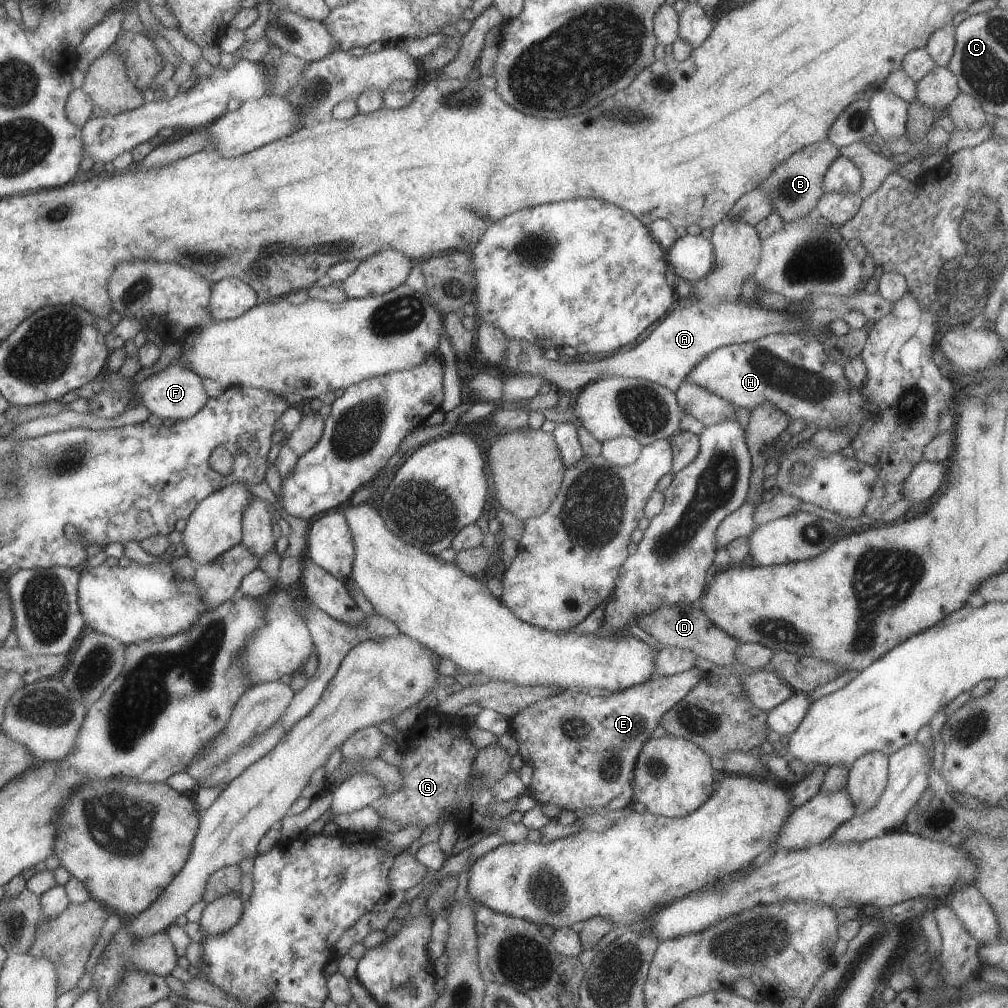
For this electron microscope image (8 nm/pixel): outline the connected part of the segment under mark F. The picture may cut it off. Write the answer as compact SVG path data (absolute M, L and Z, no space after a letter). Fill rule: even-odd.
M174 363L162 372L149 376L138 385L138 390L140 390L140 404L146 406L151 414L155 414L167 423L184 421L195 416L209 400L203 385L203 378Z

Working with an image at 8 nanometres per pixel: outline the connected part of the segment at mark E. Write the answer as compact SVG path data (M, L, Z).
M696 666L676 675L669 676L656 676L652 680L648 680L646 684L636 684L628 689L623 689L622 692L616 692L610 694L608 698L600 696L590 696L586 692L577 692L576 690L566 689L561 691L555 696L550 696L550 698L542 698L538 702L532 702L530 706L522 708L520 712L516 712L511 719L511 731L510 734L516 739L518 745L520 746L519 755L522 757L524 763L529 764L534 771L534 776L528 788L530 790L530 797L534 799L539 805L542 804L554 804L558 808L564 808L568 811L580 810L580 808L586 808L588 811L591 808L598 808L598 806L608 805L614 798L618 798L620 794L624 791L626 784L632 784L634 779L634 770L636 767L636 762L638 761L638 756L646 744L647 741L651 739L651 733L660 725L662 716L666 714L674 704L677 704L700 680L706 676L700 668Z

